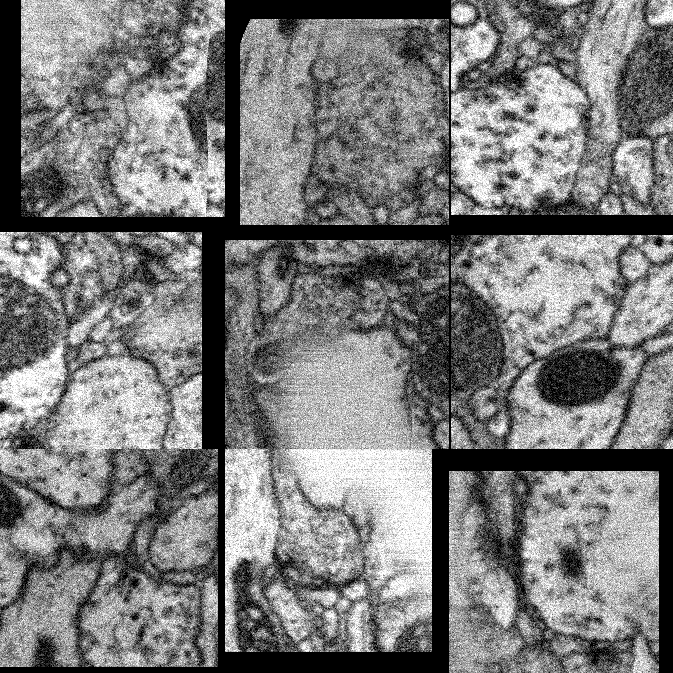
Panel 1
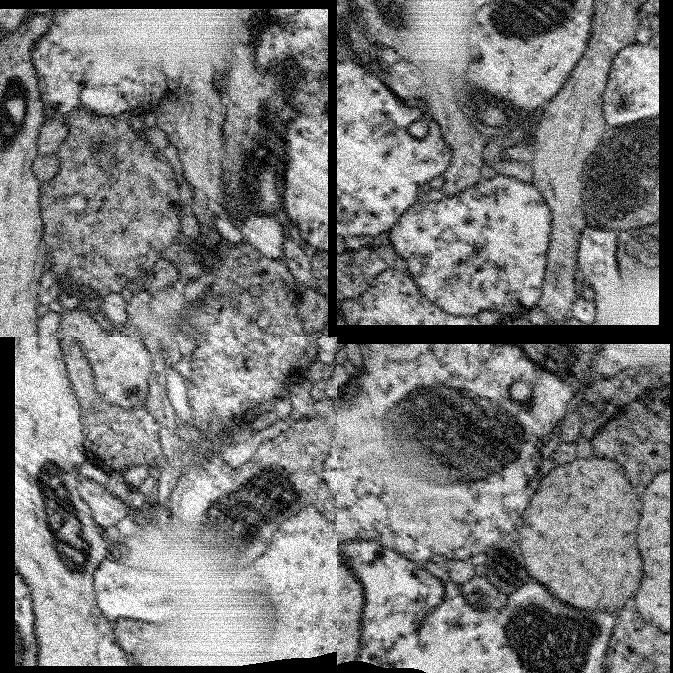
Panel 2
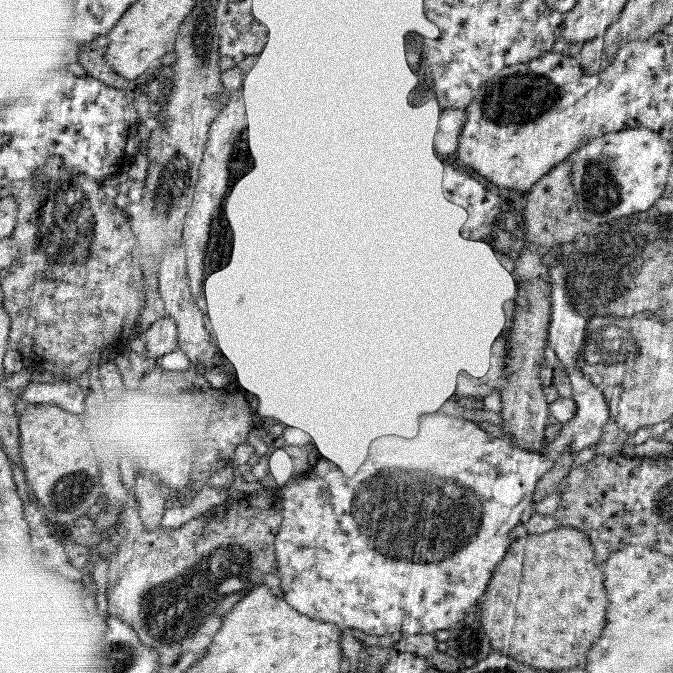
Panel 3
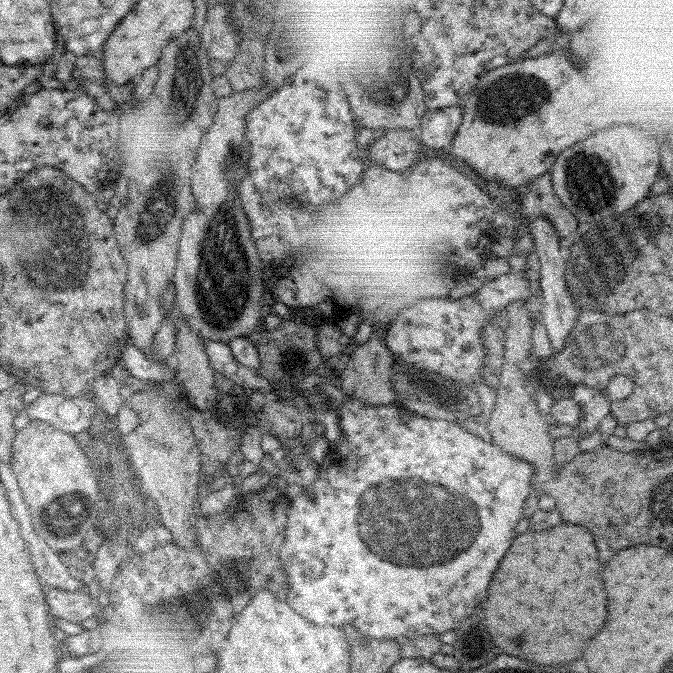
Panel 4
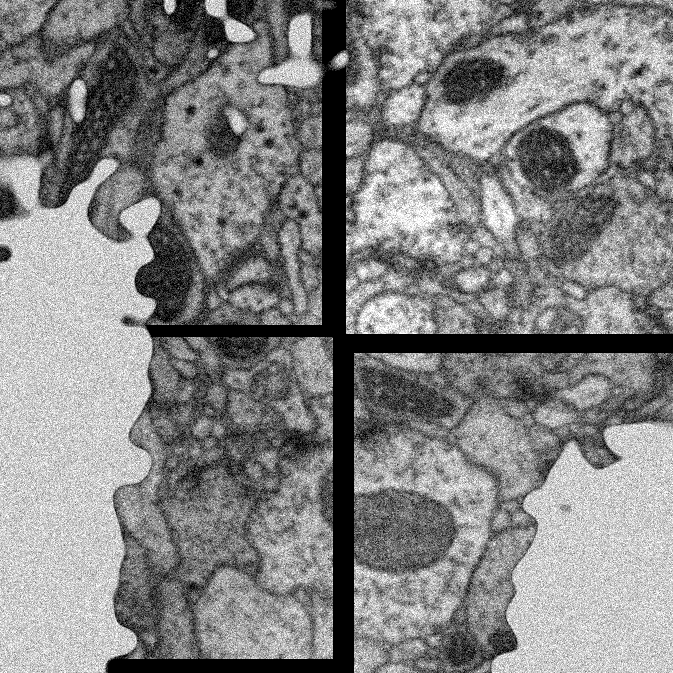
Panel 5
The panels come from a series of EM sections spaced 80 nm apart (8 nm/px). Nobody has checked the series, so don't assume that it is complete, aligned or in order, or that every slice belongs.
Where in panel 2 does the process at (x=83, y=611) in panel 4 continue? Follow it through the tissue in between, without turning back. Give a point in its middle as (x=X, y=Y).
(x=107, y=509)

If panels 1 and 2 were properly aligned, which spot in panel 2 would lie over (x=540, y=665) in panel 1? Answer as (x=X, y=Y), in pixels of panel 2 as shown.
(x=306, y=288)

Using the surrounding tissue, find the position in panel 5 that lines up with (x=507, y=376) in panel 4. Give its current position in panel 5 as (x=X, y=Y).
(x=481, y=381)

